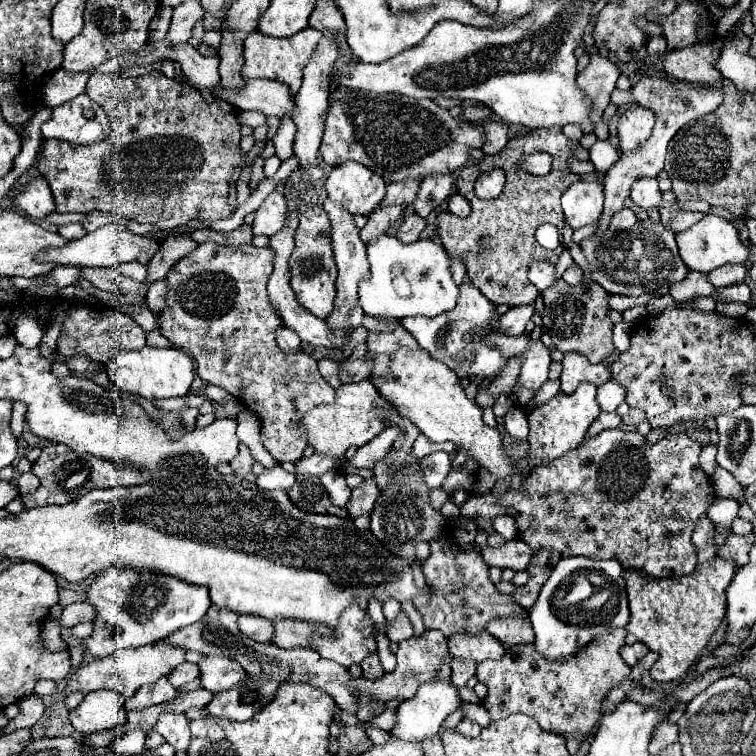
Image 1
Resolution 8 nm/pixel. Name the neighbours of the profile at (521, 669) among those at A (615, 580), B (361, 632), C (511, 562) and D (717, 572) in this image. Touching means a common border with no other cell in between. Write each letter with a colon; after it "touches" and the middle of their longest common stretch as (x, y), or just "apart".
A: touches (577, 650)
B: apart
C: apart
D: touches (626, 635)

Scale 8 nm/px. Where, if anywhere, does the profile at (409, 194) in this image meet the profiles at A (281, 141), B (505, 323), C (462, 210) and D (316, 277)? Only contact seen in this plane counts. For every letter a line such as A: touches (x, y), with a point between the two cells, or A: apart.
A: apart
B: apart
C: apart
D: apart

